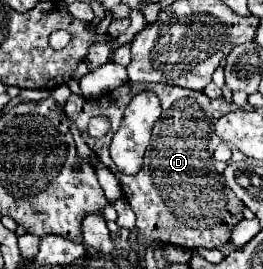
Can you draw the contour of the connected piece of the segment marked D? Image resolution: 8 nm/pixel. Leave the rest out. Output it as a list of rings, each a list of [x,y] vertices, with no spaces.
[[[126,83],[110,96],[114,103],[126,107],[134,95],[144,90],[156,93],[162,103],[162,117],[154,127],[144,161],[144,165],[152,165],[152,173],[148,169],[140,169],[136,175],[118,173],[112,157],[108,155],[112,133],[108,133],[109,141],[92,137],[84,137],[84,141],[90,149],[98,151],[102,163],[118,177],[124,197],[136,213],[136,227],[140,233],[138,241],[144,247],[150,241],[164,241],[186,249],[222,247],[228,243],[236,223],[242,221],[244,205],[224,185],[222,171],[226,169],[226,163],[218,163],[214,159],[214,149],[222,143],[214,135],[214,123],[218,117],[234,111],[236,105],[226,103],[224,99],[212,101],[204,93],[194,93],[167,83]]]

